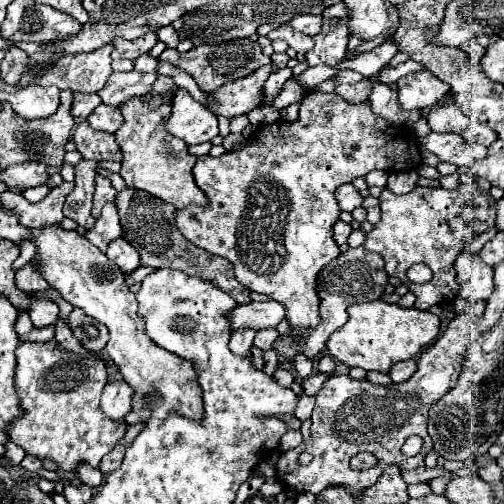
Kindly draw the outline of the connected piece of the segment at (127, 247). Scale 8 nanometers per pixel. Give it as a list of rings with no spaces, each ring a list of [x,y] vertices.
[[[123,238],[113,240],[113,242],[109,244],[109,248],[107,248],[105,254],[107,254],[109,260],[113,260],[125,274],[129,274],[129,272],[133,272],[135,268],[139,268],[139,252],[137,252],[127,240],[123,240]]]

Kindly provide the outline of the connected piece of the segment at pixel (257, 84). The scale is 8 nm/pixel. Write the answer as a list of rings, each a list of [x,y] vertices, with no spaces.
[[[271,63],[261,66],[243,80],[227,82],[225,86],[221,86],[221,90],[211,92],[209,98],[214,102],[212,112],[229,119],[251,112],[255,104],[259,104],[259,96],[263,92],[263,84],[267,76],[272,72],[272,65]]]

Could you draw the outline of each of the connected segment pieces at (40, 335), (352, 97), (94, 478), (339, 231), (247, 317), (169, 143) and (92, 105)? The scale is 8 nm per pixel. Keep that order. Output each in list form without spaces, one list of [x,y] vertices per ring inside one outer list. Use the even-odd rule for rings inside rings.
[[[53,326],[43,330],[31,330],[29,334],[21,336],[21,342],[49,342],[53,340]]]
[[[371,76],[371,78],[365,80],[365,82],[339,84],[339,86],[335,88],[335,92],[337,92],[339,96],[343,96],[343,98],[345,98],[347,102],[351,102],[351,104],[359,104],[359,102],[365,102],[365,100],[369,98],[371,88],[373,88],[375,82],[377,82],[377,76]]]
[[[77,466],[75,474],[77,474],[77,478],[79,478],[83,484],[87,484],[87,486],[91,486],[91,488],[99,486],[101,480],[103,480],[101,470],[99,470],[99,468],[93,468],[93,466]]]
[[[337,220],[335,224],[333,224],[333,238],[335,238],[335,242],[341,246],[341,244],[345,244],[345,240],[347,240],[347,236],[351,234],[351,226],[349,224],[345,224],[345,222],[341,222],[341,220]]]
[[[249,302],[245,306],[235,306],[227,318],[231,320],[231,330],[239,328],[251,328],[251,330],[261,330],[269,326],[277,326],[285,318],[285,308],[275,302]]]
[[[175,90],[153,94],[151,98],[129,98],[119,106],[119,112],[123,116],[123,126],[115,132],[117,144],[123,152],[121,160],[121,178],[127,182],[129,188],[149,192],[155,198],[161,198],[163,202],[173,204],[175,208],[185,208],[189,204],[207,204],[205,194],[197,188],[193,180],[193,156],[187,152],[187,144],[181,142],[181,138],[173,138],[165,130],[165,118],[171,114],[171,98]]]
[[[75,94],[71,114],[73,114],[73,118],[85,120],[99,104],[101,104],[101,98],[97,94]]]

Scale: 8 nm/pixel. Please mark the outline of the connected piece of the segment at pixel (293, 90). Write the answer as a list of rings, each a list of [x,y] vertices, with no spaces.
[[[289,80],[289,82],[285,84],[285,88],[281,90],[281,94],[278,95],[271,106],[277,110],[281,110],[289,106],[289,104],[293,104],[293,102],[301,102],[305,94],[307,94],[305,90],[297,88],[297,82]]]

